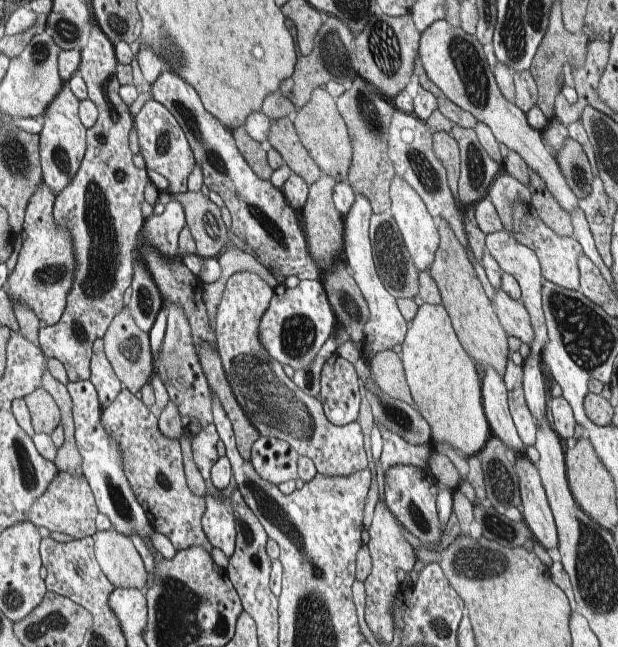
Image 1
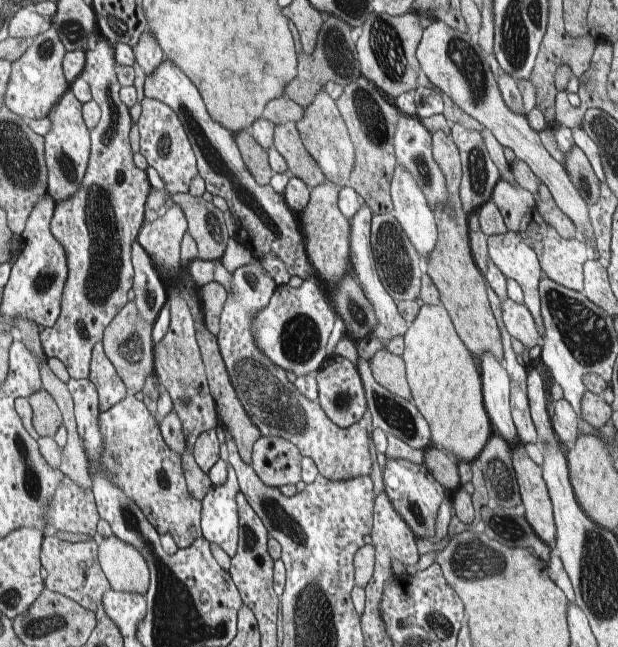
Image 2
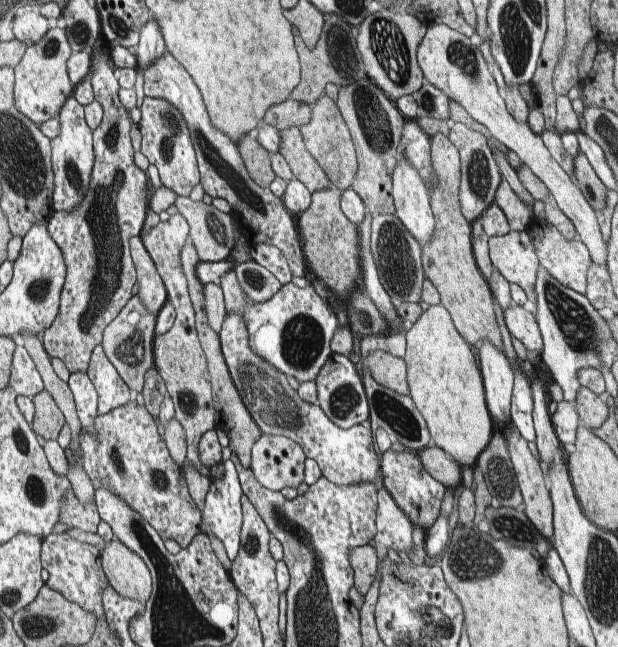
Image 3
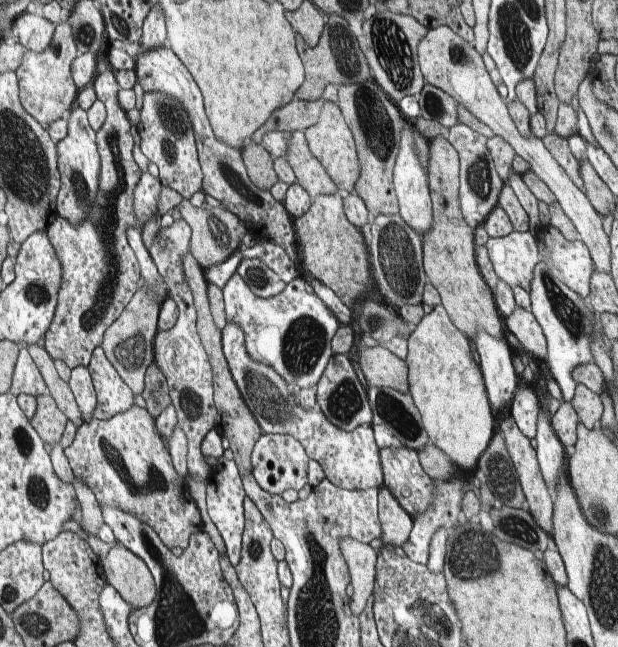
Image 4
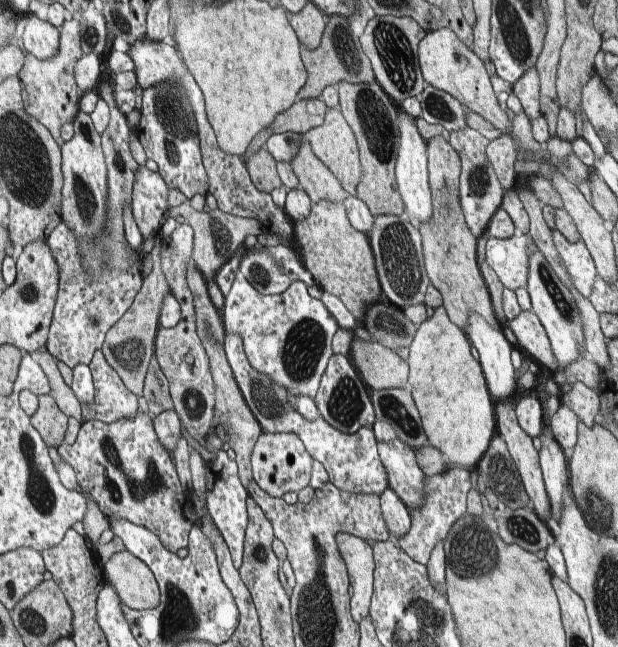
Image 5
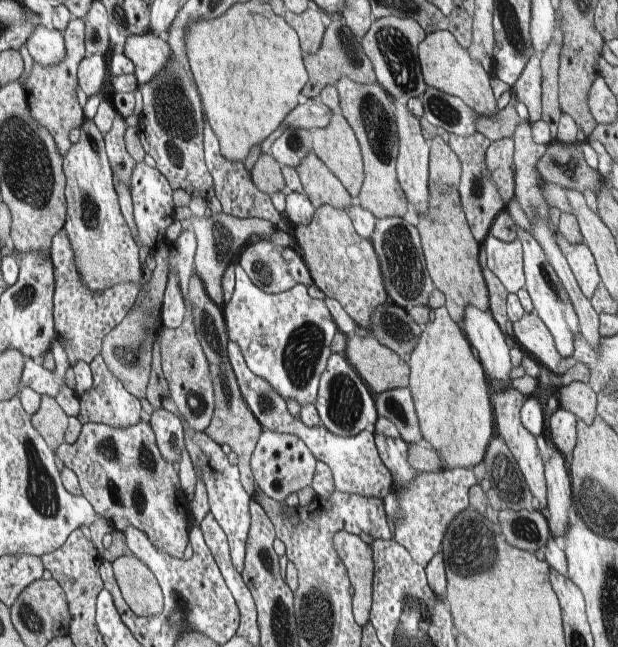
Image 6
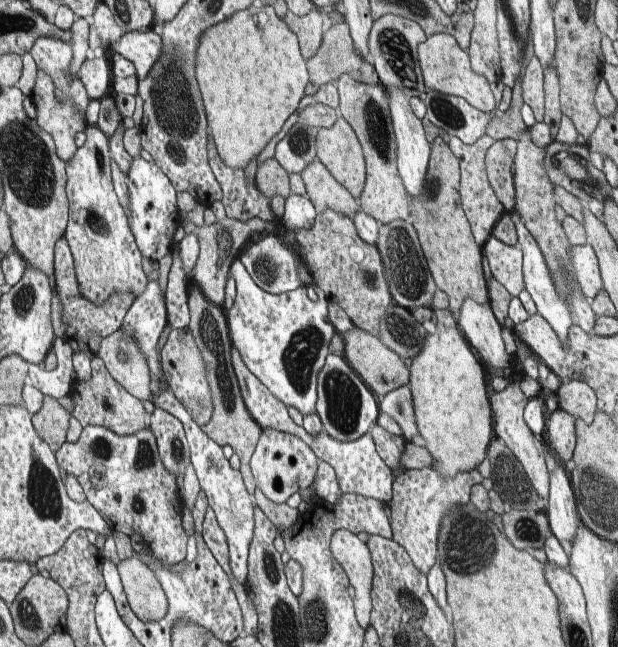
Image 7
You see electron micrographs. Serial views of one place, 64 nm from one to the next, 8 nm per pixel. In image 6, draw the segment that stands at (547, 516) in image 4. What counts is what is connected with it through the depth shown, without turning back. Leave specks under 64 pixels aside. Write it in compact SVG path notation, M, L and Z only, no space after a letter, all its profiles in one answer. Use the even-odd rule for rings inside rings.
M508 387L500 391L494 391L492 394L492 402L494 402L494 420L497 420L498 436L504 439L508 445L512 456L514 456L529 491L532 496L540 502L540 511L546 510L546 482L544 482L544 466L542 466L542 458L538 454L538 446L536 446L536 437L521 422L522 406L526 402L527 397L516 388Z

